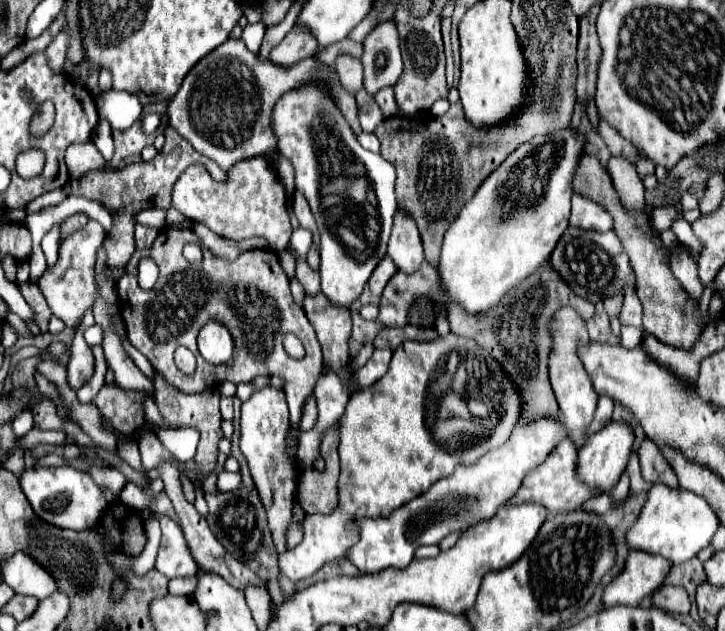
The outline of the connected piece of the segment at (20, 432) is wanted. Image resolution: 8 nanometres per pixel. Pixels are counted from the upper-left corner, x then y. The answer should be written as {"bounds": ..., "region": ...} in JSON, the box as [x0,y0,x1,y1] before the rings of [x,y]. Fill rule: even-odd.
{"bounds":[12,408,34,436],"region":[[[22,408],[22,410],[20,410],[20,414],[14,418],[14,424],[12,424],[14,434],[16,434],[16,436],[24,436],[26,432],[30,432],[30,430],[32,430],[32,426],[34,426],[32,410],[30,410],[30,408]]]}

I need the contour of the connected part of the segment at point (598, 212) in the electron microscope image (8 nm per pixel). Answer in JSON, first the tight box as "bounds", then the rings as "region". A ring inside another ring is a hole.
{"bounds":[570,194,612,232],"region":[[[572,194],[570,224],[580,226],[584,230],[608,232],[612,228],[612,218],[600,204],[596,204],[596,202],[580,196],[580,194]]]}

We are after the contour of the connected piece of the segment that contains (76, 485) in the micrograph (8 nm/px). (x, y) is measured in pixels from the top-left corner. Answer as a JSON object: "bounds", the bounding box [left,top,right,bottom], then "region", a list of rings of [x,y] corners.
{"bounds":[20,466,108,530],"region":[[[56,466],[56,468],[26,468],[20,476],[22,492],[26,494],[32,510],[38,518],[48,524],[70,528],[70,530],[90,530],[96,520],[108,508],[100,488],[92,482],[92,478],[76,470],[72,466]]]}

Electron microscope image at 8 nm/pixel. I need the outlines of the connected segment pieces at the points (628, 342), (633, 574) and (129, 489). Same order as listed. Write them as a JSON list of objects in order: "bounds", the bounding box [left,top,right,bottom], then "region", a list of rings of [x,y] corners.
[{"bounds":[620,326,642,348],"region":[[[622,326],[622,330],[620,330],[620,344],[622,344],[622,346],[640,348],[640,340],[642,340],[642,328]]]},{"bounds":[604,550,670,608],"region":[[[632,550],[626,558],[624,570],[618,576],[614,576],[614,580],[604,588],[604,608],[616,604],[640,604],[640,600],[646,594],[652,594],[662,586],[662,580],[666,578],[668,570],[670,562],[664,562],[664,558]]]},{"bounds":[120,478,164,511],"region":[[[161,478],[152,480],[152,486],[145,490],[139,490],[139,487],[128,483],[120,494],[120,501],[132,508],[133,510],[140,511],[143,509],[151,509],[152,499],[163,490],[164,484]]]}]

